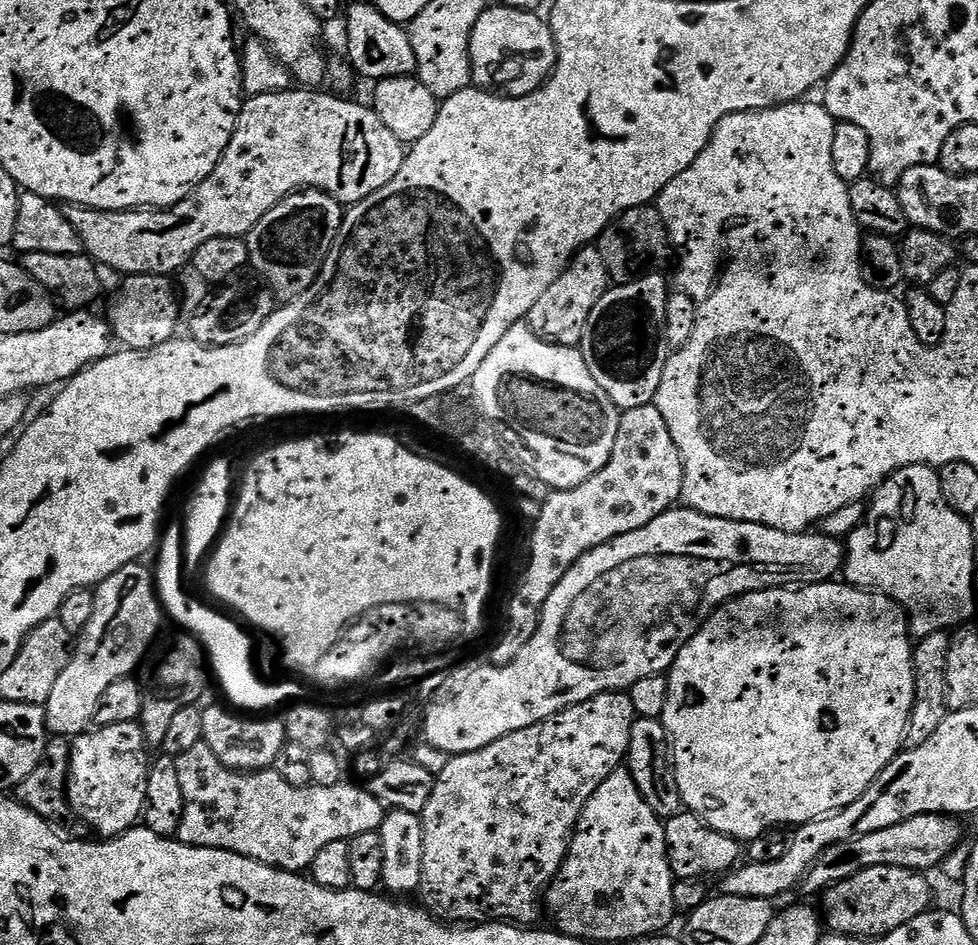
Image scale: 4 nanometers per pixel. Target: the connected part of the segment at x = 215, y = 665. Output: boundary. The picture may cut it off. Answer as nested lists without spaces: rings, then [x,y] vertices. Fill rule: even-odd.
[[[180,566],[154,568],[154,583],[163,611],[167,615],[169,612],[184,627],[181,629],[187,635],[195,636],[204,647],[211,671],[215,679],[216,676],[220,679],[220,688],[228,695],[229,705],[237,704],[232,706],[237,709],[245,708],[240,710],[248,714],[260,714],[263,713],[260,712],[263,708],[276,708],[284,703],[287,705],[289,702],[299,701],[305,695],[306,688],[303,684],[296,688],[293,688],[292,682],[288,684],[285,681],[280,685],[256,684],[256,676],[252,676],[252,668],[248,668],[248,644],[244,644],[244,636],[240,636],[240,632],[236,632],[232,624],[224,624],[220,616],[212,616],[212,612],[208,612],[205,605],[188,604],[188,600],[184,600],[184,592],[180,592]]]

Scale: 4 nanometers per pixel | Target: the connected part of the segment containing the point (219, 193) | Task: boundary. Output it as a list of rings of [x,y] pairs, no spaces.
[[[289,90],[282,94],[247,97],[240,105],[236,129],[218,166],[214,166],[212,173],[173,208],[103,212],[97,208],[81,208],[78,204],[67,205],[64,213],[70,226],[78,230],[78,238],[84,243],[84,252],[97,265],[105,264],[116,274],[171,277],[181,269],[189,267],[192,256],[198,246],[202,246],[202,242],[210,242],[210,238],[247,237],[252,228],[262,222],[262,214],[274,210],[278,202],[282,202],[293,192],[327,192],[329,196],[340,201],[341,205],[351,206],[382,190],[382,186],[386,186],[386,182],[390,182],[390,178],[394,178],[394,174],[402,170],[406,155],[405,145],[398,138],[394,138],[390,130],[386,130],[375,108],[367,103],[355,104],[348,100],[352,98],[345,98],[340,94],[325,92]]]

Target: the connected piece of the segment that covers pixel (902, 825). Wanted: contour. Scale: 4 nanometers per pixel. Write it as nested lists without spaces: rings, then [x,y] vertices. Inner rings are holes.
[[[922,814],[918,818],[898,822],[898,826],[886,826],[886,830],[874,830],[874,834],[862,834],[852,840],[838,842],[818,854],[814,866],[810,866],[810,870],[800,880],[798,892],[804,896],[823,893],[833,884],[870,866],[902,866],[923,873],[927,873],[928,868],[939,869],[944,860],[961,847],[960,824],[961,821],[954,816]]]

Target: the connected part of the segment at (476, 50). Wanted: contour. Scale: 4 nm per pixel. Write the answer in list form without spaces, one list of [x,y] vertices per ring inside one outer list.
[[[499,6],[487,8],[470,34],[470,62],[475,87],[496,90],[501,80],[505,84],[503,95],[515,98],[528,96],[543,86],[556,67],[556,37],[553,25],[549,21],[547,24],[540,15],[539,11]]]

